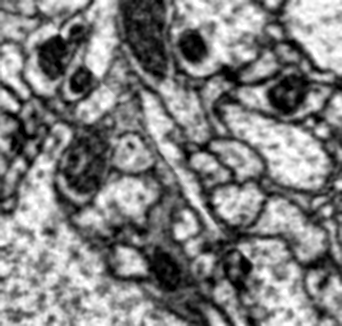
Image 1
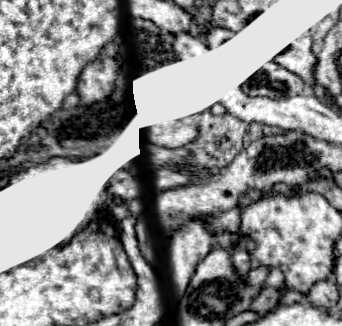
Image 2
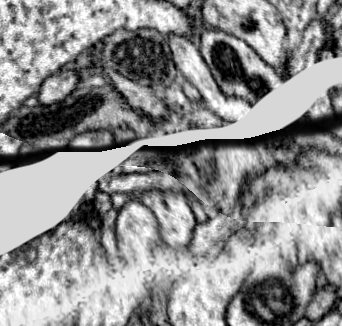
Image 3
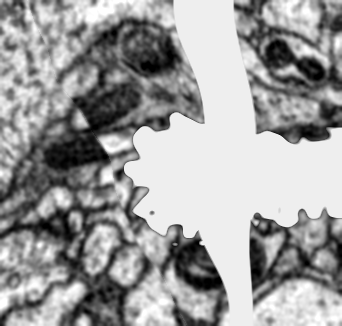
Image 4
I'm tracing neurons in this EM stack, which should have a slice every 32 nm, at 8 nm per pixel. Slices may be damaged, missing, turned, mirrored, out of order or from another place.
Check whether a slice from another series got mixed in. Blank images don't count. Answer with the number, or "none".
none

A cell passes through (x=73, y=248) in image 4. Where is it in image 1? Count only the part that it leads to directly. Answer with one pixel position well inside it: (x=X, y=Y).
(x=309, y=240)

